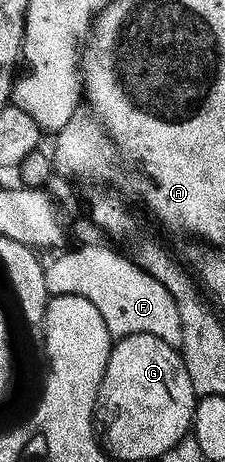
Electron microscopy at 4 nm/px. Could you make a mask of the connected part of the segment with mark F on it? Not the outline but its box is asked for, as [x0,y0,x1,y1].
[45,244,181,341]

